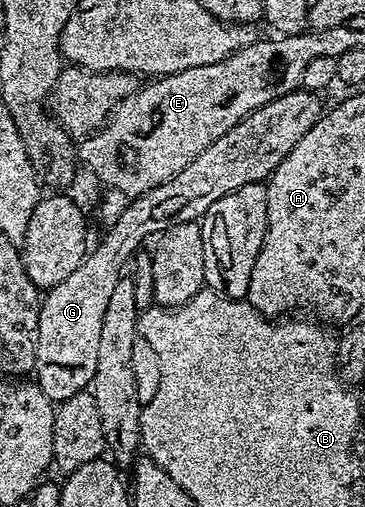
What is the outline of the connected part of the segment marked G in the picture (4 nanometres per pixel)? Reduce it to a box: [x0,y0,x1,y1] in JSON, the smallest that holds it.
[34,90,322,402]

